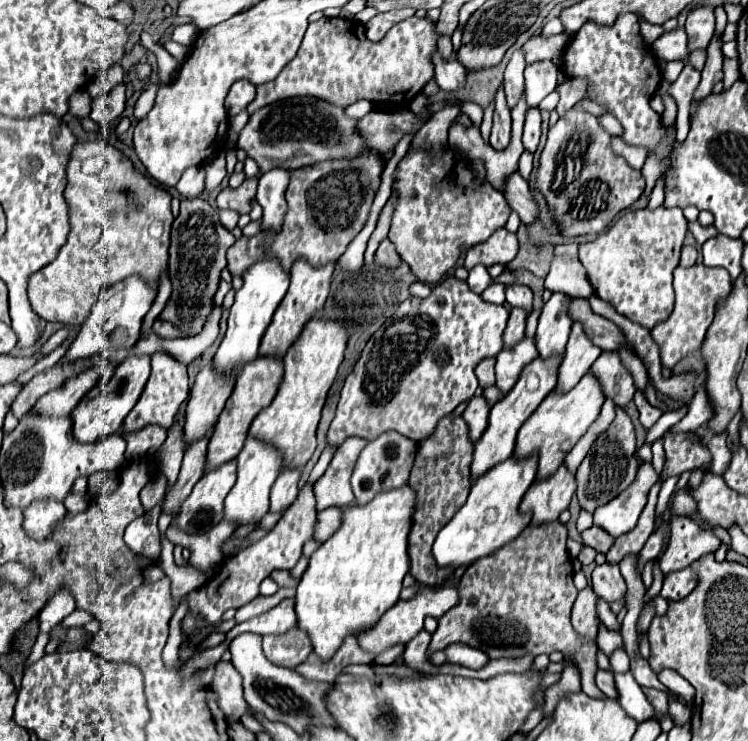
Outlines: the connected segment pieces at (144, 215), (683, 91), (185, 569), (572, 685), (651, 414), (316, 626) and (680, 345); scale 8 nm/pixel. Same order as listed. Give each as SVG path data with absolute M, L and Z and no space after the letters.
M96 138L88 142L76 142L70 154L70 162L66 166L68 186L64 190L68 208L70 208L70 234L54 262L46 268L38 270L28 278L28 298L32 302L34 312L48 322L62 322L70 326L80 326L98 300L98 294L128 278L138 274L146 280L154 290L160 286L160 276L168 272L168 246L170 246L170 226L172 226L172 196L154 184L146 174L138 172L128 156L120 152L116 146Z
M686 62L678 80L670 88L670 94L678 104L678 116L676 116L678 140L684 140L690 130L690 100L694 96L692 92L698 88L698 82L700 82L700 72Z
M162 538L162 554L160 554L158 566L170 578L172 598L175 603L174 610L176 610L182 596L199 589L207 582L208 578L203 572L193 566L176 565L174 556L172 556L172 550L174 550L174 544L168 542L166 538Z
M570 664L562 670L562 678L546 690L546 712L544 712L544 716L548 716L554 710L554 706L558 704L560 698L574 694L574 692L580 692L580 690L582 690L580 670L576 664Z
M636 390L636 394L634 394L634 404L636 404L638 412L640 412L640 422L644 424L646 430L650 430L650 428L656 424L656 420L662 416L662 410L656 408L656 406L652 406L652 404L646 400L646 396L644 396L642 390Z
M402 486L380 492L366 506L344 510L342 526L310 556L310 564L296 586L298 628L304 630L314 652L326 662L346 636L366 632L396 604L402 578L408 572L408 532L414 512L414 490Z
M694 264L690 268L678 266L674 270L674 290L676 290L676 306L666 322L658 322L654 330L650 330L652 340L660 348L662 366L674 368L684 356L696 352L702 346L704 334L714 318L714 304L730 290L730 274L726 268L710 268L704 264Z

